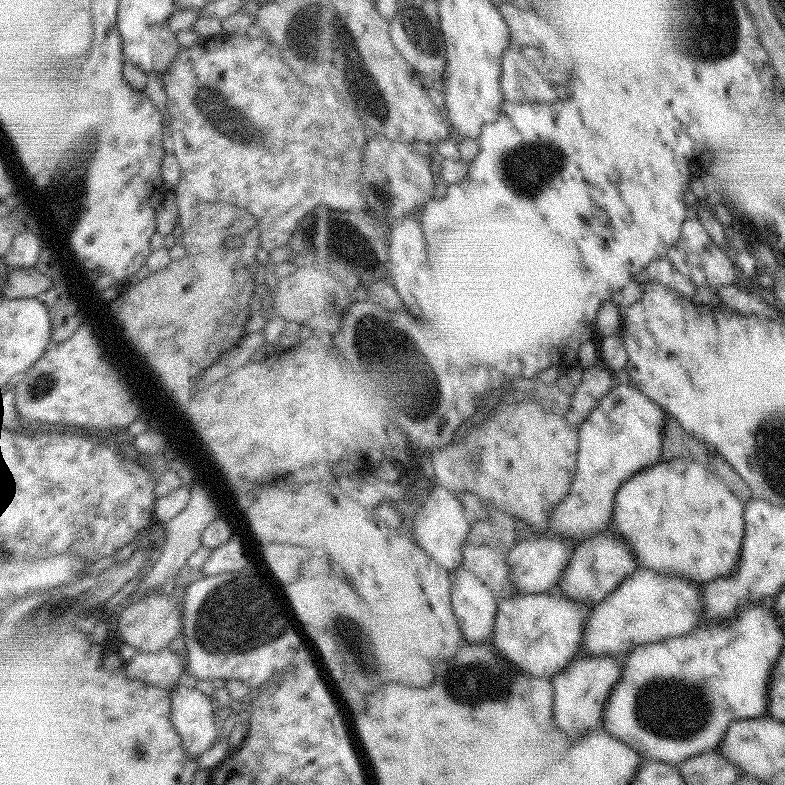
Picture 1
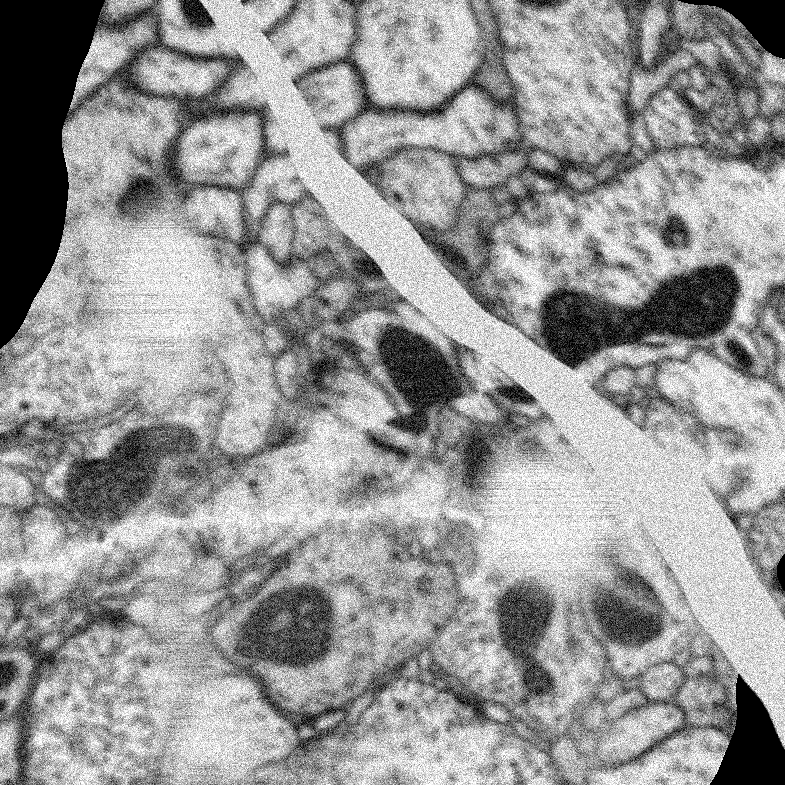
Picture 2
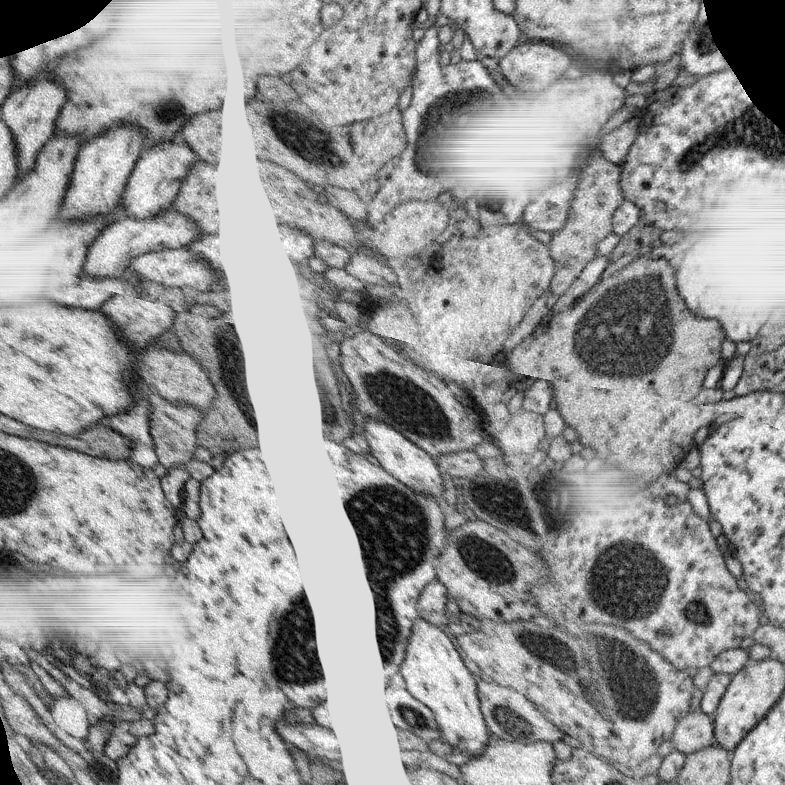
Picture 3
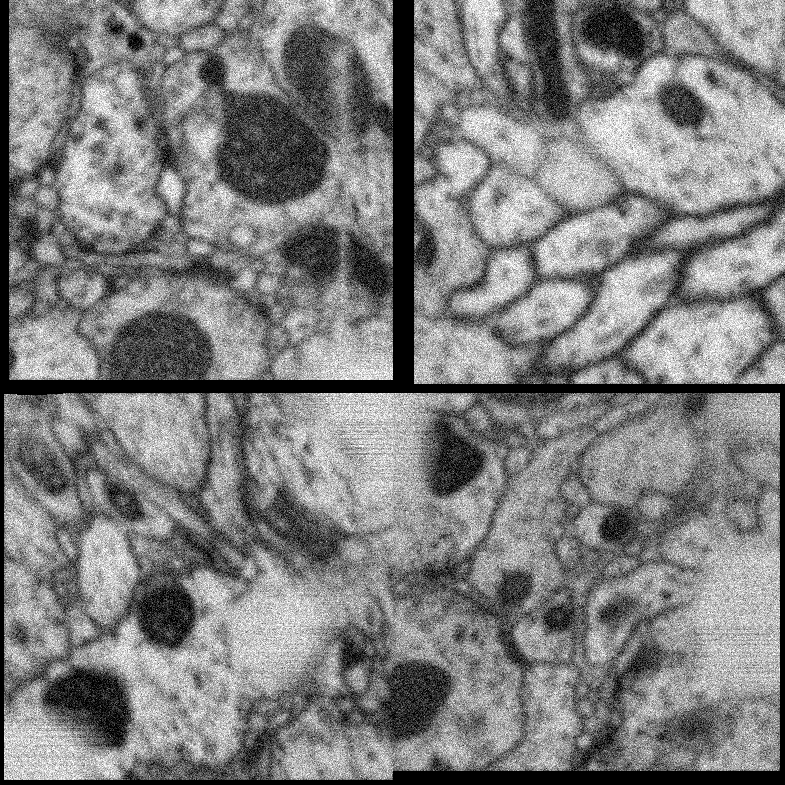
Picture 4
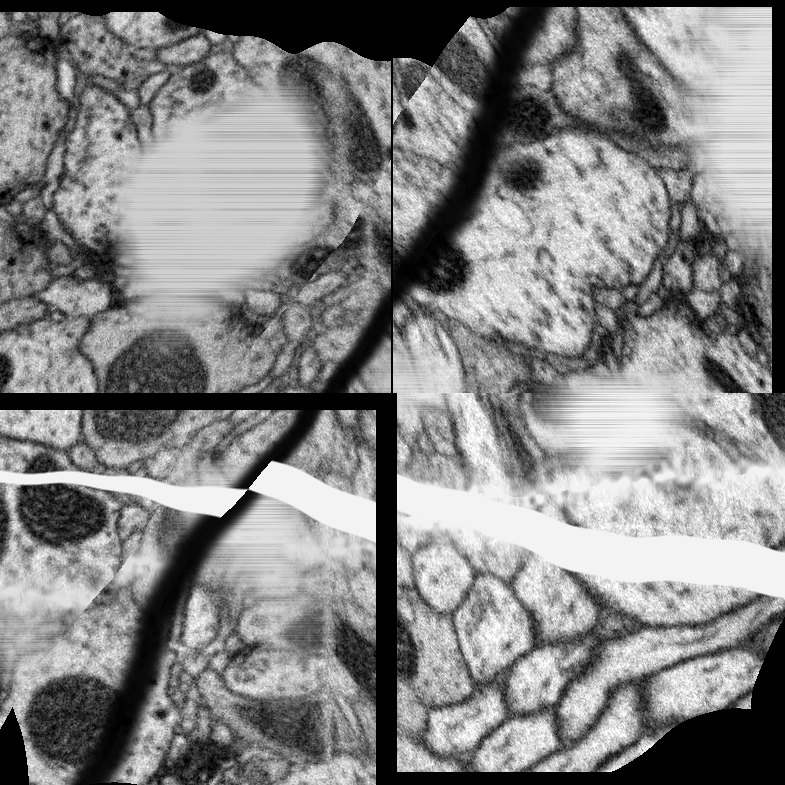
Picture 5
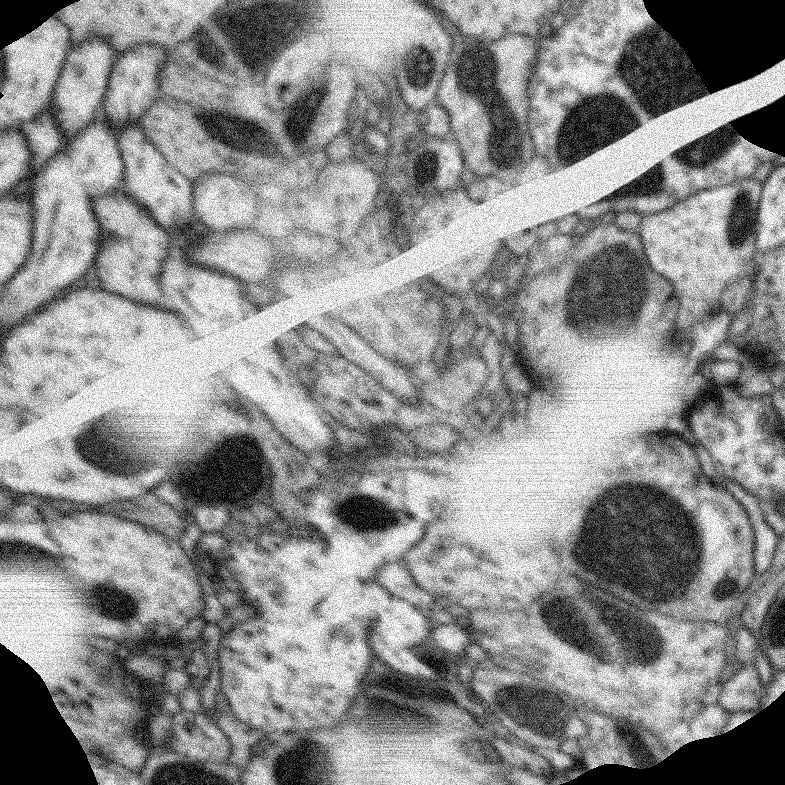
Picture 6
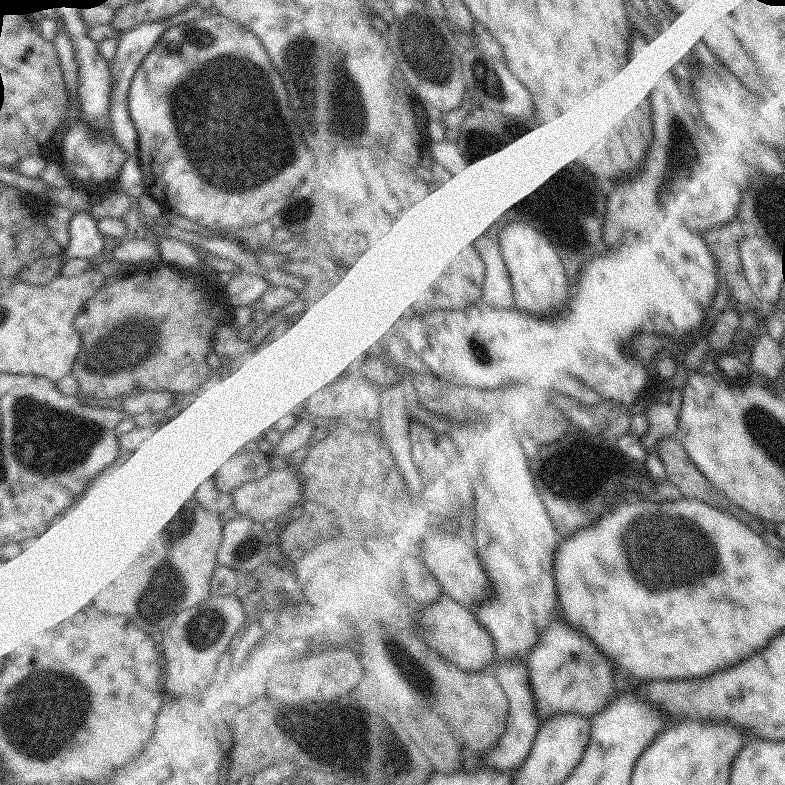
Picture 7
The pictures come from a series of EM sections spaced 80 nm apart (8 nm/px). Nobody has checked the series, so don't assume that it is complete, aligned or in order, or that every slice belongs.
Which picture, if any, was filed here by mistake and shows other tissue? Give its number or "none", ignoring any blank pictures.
none

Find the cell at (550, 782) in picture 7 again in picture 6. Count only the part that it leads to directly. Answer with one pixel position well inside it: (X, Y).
(93, 166)

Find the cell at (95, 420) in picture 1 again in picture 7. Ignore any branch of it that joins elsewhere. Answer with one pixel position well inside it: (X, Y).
(26, 331)

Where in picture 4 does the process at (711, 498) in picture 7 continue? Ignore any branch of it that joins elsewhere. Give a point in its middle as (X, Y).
(680, 31)

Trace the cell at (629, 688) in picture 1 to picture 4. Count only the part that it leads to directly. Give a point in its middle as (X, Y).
(690, 349)

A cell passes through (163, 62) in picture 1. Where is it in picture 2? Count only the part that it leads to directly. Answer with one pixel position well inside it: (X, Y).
(570, 766)

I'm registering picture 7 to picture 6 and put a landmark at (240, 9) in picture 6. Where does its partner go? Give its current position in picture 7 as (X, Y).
(336, 763)

